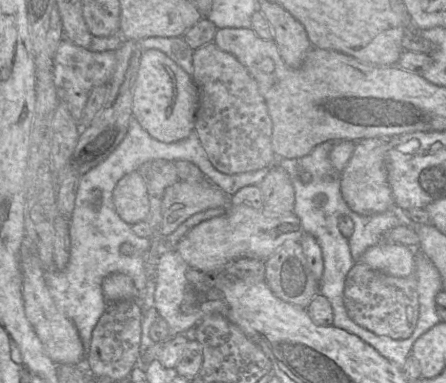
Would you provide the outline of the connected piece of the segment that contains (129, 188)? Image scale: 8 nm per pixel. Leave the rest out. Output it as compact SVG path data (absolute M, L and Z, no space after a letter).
M137 171L123 176L113 190L113 203L118 216L127 224L145 221L150 203L145 182Z

